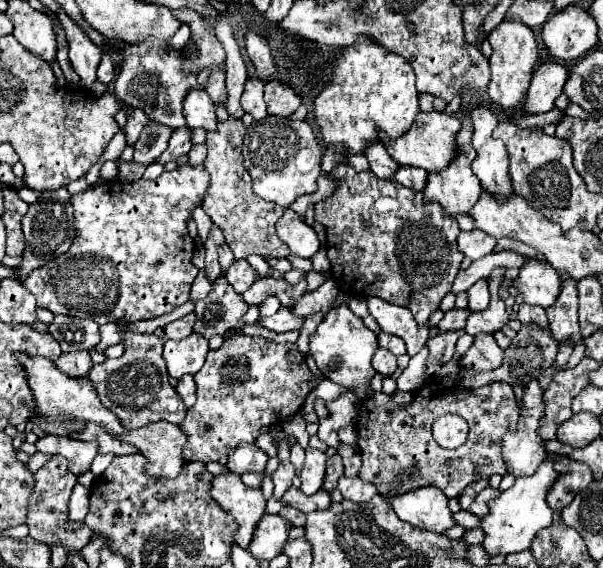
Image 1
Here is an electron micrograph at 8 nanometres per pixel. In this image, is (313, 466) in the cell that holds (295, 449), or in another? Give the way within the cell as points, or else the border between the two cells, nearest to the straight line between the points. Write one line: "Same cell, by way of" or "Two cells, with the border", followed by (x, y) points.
Two cells, with the border (299, 474), (301, 468), (304, 466), (305, 450)

